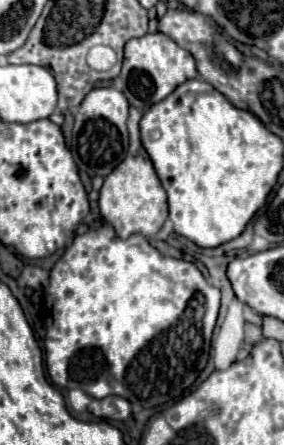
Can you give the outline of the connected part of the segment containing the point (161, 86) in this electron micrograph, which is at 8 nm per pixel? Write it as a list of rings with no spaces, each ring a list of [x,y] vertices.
[[[156,32],[156,34],[146,34],[142,38],[132,38],[126,42],[122,74],[116,80],[114,88],[118,88],[128,98],[130,106],[138,108],[140,112],[146,112],[146,108],[162,102],[170,92],[174,92],[178,84],[192,80],[196,76],[198,76],[198,70],[190,52],[180,48],[168,36]]]

